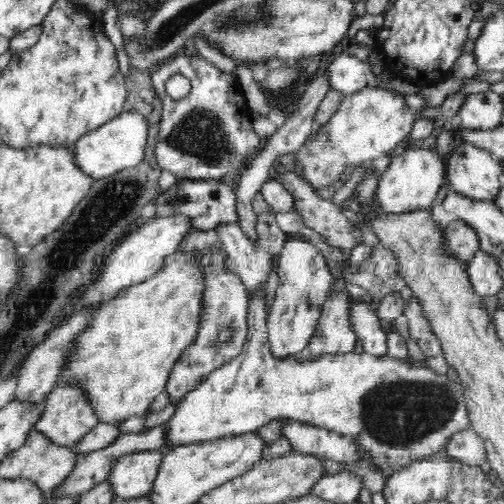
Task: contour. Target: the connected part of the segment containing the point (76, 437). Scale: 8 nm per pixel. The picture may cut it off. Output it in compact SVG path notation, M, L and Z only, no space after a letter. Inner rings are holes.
M62 382L48 393L44 400L44 414L36 422L34 428L46 433L48 437L60 446L76 446L85 434L88 434L99 423L98 415L90 399L88 392L80 382Z

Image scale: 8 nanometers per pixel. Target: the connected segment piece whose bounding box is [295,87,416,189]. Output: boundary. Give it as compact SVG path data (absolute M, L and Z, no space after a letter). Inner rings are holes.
M366 87L346 95L338 112L307 138L295 154L302 171L302 179L314 189L324 188L341 178L341 173L350 172L364 162L370 162L392 152L412 132L416 114L406 104L404 95L386 88Z

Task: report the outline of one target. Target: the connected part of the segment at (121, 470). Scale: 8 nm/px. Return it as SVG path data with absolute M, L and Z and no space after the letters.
M143 450L122 456L110 470L114 495L122 498L148 496L160 472L164 453Z

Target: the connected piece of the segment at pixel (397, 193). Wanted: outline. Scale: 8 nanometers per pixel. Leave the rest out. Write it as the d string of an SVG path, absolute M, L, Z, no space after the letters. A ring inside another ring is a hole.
M427 142L416 150L406 149L399 156L392 158L379 185L377 210L402 214L405 211L428 209L436 200L440 188L448 185L446 157L447 155L440 156L440 152L433 146L428 146Z

